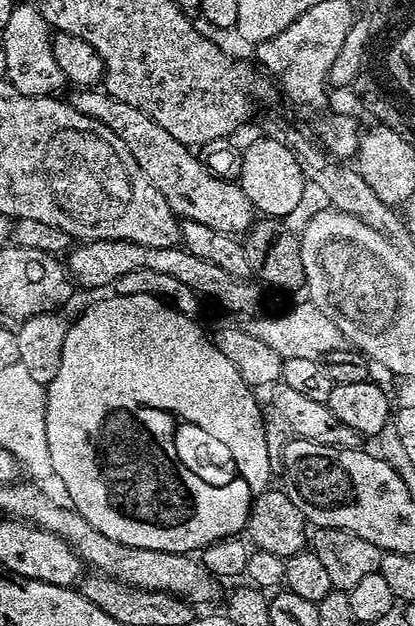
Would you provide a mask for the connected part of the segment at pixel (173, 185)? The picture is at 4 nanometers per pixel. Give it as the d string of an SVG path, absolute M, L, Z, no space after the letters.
M79 88L69 98L77 112L105 124L121 140L125 140L125 148L141 164L141 172L149 176L151 183L165 196L169 208L180 219L197 224L209 224L209 228L217 228L217 232L246 235L257 221L254 204L245 196L238 182L226 182L213 176L203 166L192 147L181 144L181 140L173 140L161 124L157 124L145 112L133 108L133 104L125 104L113 96L109 96L99 88Z

